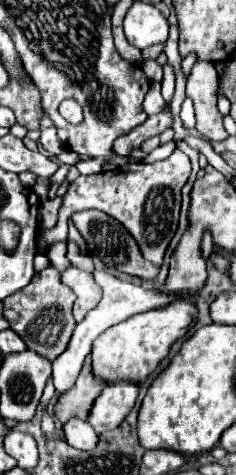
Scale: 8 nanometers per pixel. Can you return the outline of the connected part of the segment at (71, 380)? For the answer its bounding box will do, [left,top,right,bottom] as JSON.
[53,270,179,396]

